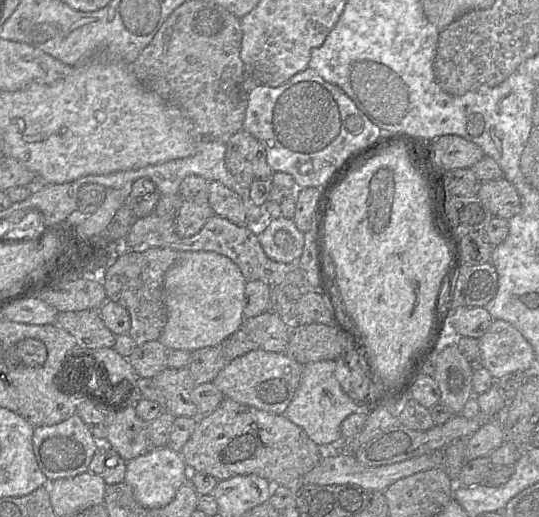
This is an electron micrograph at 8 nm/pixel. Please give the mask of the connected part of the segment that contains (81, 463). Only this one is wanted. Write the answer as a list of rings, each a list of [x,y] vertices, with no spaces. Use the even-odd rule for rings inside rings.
[[[76,414],[55,425],[34,427],[32,442],[38,466],[49,482],[87,472],[99,447],[88,426]]]

